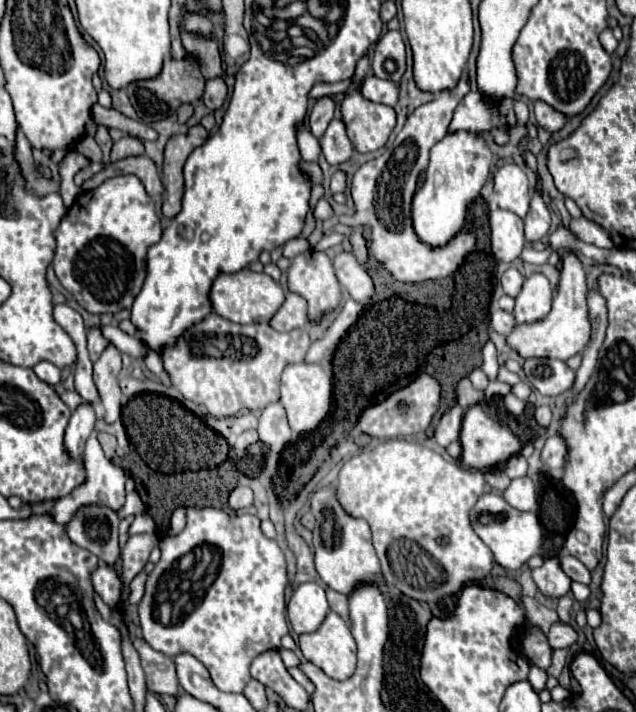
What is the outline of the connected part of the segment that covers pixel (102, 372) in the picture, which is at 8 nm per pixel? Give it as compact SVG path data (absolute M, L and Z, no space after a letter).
M112 343L102 351L100 359L94 363L94 383L100 393L106 423L114 423L116 419L120 419L120 409L122 409L120 407L122 391L118 387L120 367L122 367L120 351Z

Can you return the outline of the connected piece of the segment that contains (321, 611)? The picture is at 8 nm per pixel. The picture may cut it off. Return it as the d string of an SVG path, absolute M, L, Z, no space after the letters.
M318 583L298 585L288 603L288 619L298 635L316 631L326 619L328 611L326 593Z

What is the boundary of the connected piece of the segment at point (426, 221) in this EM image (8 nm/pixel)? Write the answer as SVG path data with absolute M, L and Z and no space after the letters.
M456 131L432 147L426 181L416 191L412 201L414 229L424 243L430 247L442 247L464 229L468 221L468 207L480 195L480 189L484 187L490 173L490 163L492 153L480 133Z

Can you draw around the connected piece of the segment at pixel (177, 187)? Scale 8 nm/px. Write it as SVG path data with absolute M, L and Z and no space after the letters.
M202 125L190 127L186 135L174 135L164 153L164 183L166 183L166 199L162 205L162 213L172 219L180 213L182 209L182 193L184 193L184 177L182 177L182 167L188 159L188 155L202 145L208 139L208 133Z

